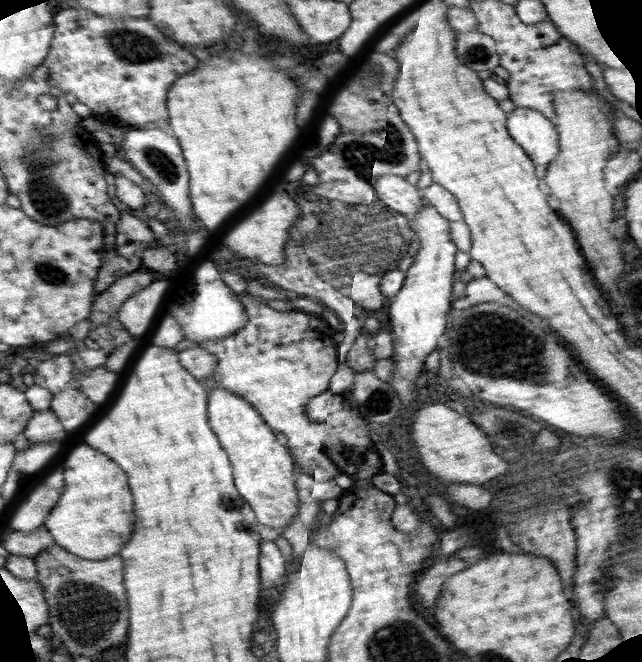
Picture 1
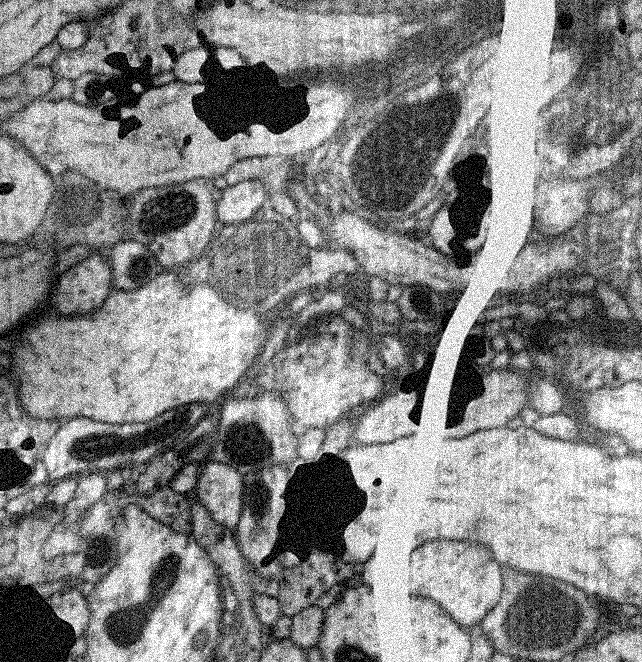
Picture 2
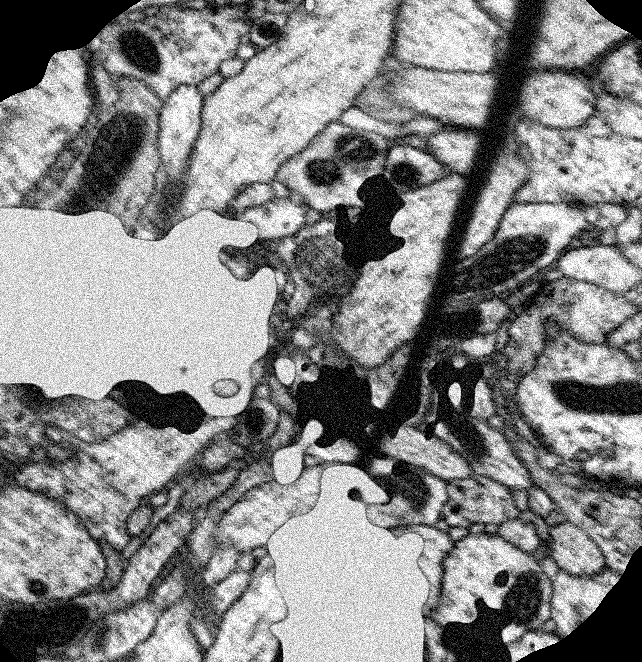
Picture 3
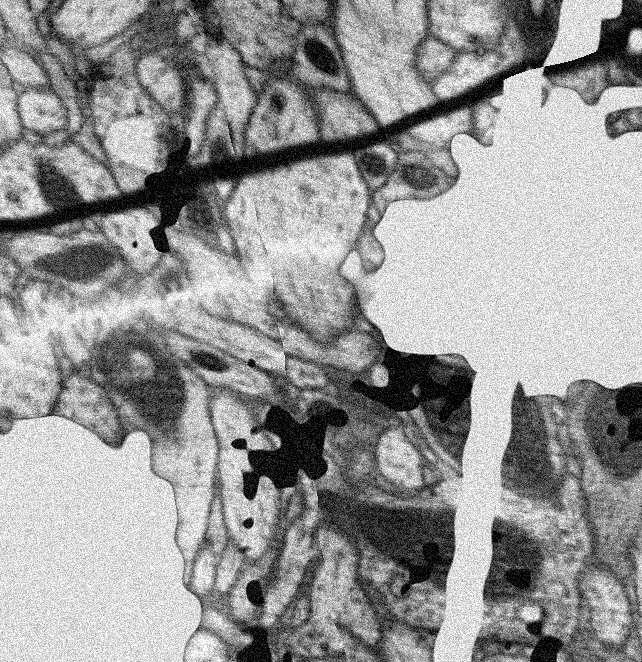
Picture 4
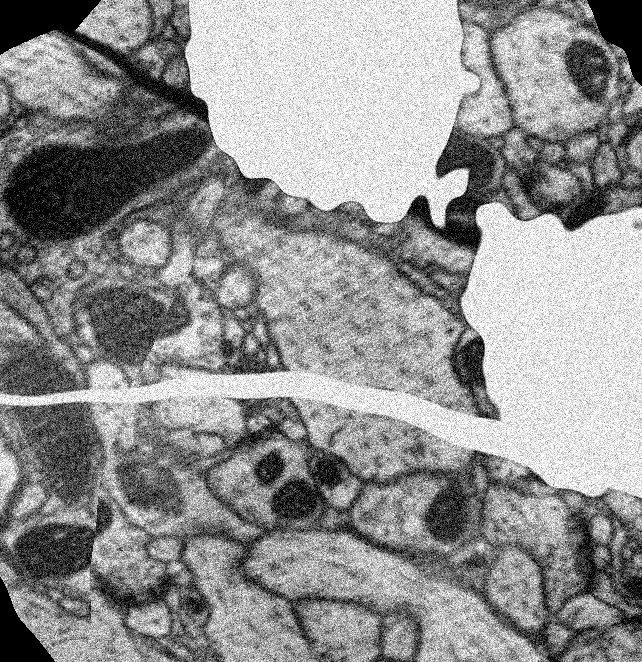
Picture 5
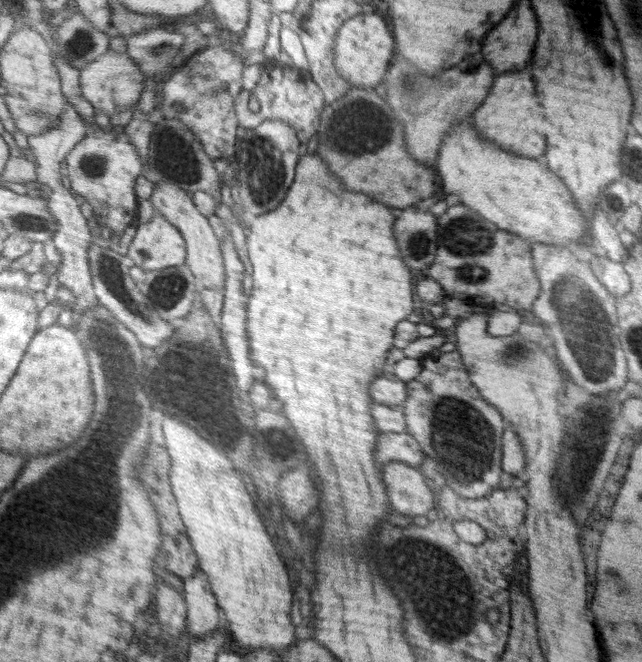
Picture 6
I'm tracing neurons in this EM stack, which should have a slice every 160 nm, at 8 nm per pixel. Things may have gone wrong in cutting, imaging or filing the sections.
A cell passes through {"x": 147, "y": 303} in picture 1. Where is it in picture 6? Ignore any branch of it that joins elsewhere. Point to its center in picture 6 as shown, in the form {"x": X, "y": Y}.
{"x": 158, "y": 246}

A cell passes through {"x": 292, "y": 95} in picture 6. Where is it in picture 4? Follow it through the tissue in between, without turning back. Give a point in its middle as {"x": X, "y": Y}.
{"x": 201, "y": 98}

